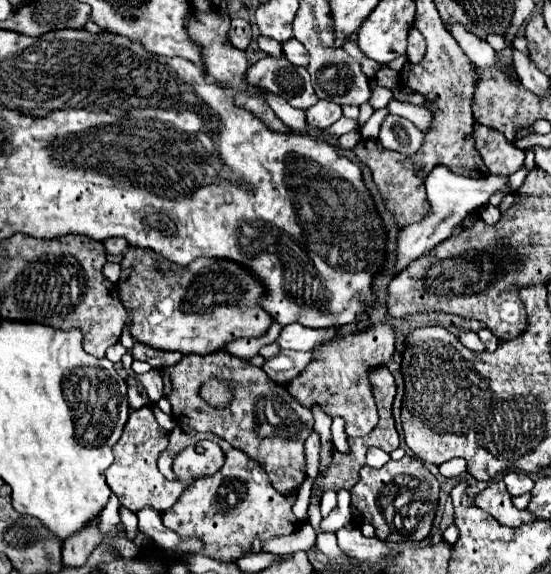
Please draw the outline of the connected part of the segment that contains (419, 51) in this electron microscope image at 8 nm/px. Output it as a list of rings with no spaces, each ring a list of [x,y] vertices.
[[[412,28],[410,35],[408,35],[408,61],[410,63],[419,63],[425,54],[425,38],[416,29]]]

